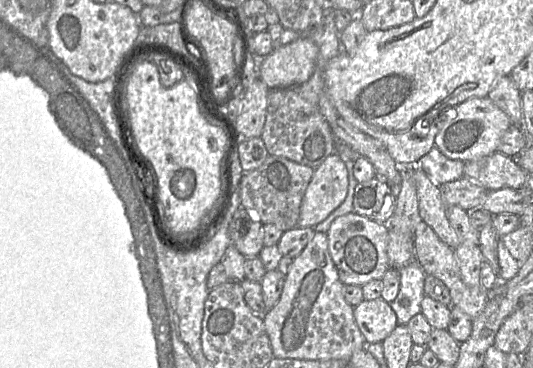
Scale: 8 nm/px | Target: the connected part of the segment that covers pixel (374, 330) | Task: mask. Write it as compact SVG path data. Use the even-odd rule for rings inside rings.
M382 298L364 299L354 307L353 316L366 344L382 343L398 326L395 312Z

